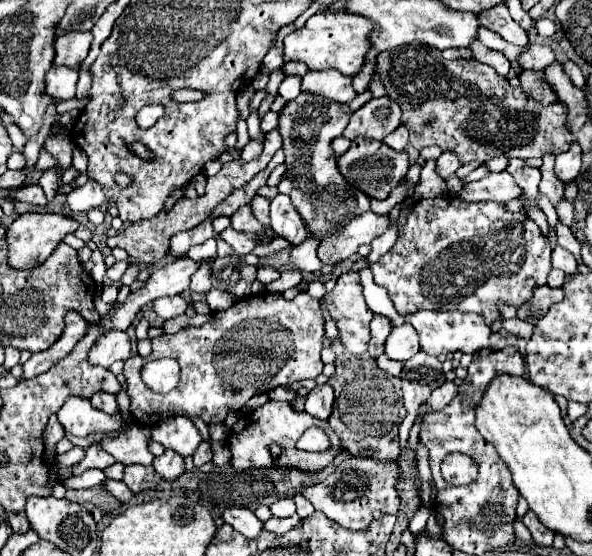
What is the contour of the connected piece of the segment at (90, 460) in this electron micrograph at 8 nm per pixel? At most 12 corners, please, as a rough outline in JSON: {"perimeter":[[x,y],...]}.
{"perimeter":[[87,448],[85,458],[75,464],[73,474],[83,474],[89,468],[105,470],[115,460],[99,448]]}

